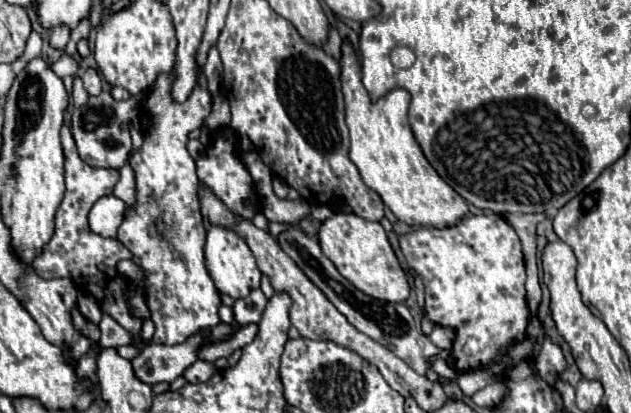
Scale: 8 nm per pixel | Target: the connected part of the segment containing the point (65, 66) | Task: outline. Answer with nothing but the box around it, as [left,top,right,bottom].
[51,54,79,78]

